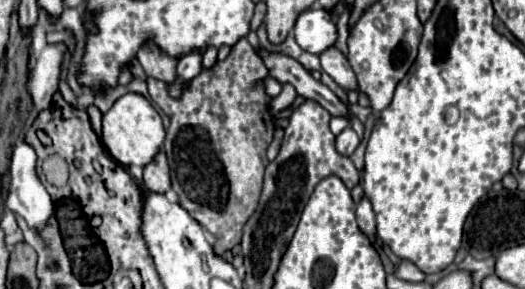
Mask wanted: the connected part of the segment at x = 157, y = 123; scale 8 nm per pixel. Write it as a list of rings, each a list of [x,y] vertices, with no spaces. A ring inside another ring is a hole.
[[[127,93],[121,99],[117,99],[115,105],[103,115],[101,139],[103,139],[103,145],[107,147],[109,155],[117,163],[145,167],[159,153],[159,149],[165,141],[165,129],[163,129],[161,115],[153,109],[153,105],[145,97],[135,95],[135,93]]]

